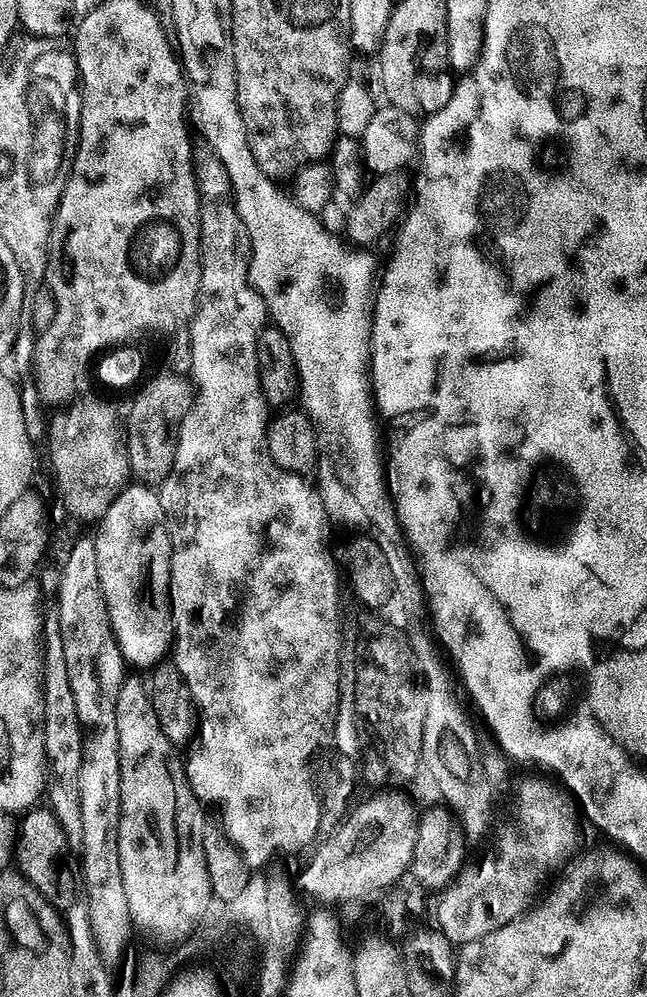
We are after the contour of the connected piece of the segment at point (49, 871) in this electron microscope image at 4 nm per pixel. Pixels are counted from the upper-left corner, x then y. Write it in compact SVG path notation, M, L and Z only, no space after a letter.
M48 806L31 809L25 813L18 830L17 846L14 850L14 862L29 882L50 903L61 910L67 910L81 895L78 883L78 868L74 863L74 853L68 848L66 834L56 821Z

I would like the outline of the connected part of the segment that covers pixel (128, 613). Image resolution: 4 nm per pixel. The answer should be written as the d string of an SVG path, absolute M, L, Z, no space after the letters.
M139 482L129 483L128 487L122 489L118 498L114 500L110 504L110 510L106 510L106 514L101 516L98 521L98 527L100 529L97 530L96 534L94 534L94 541L96 543L97 550L97 566L98 566L98 578L101 579L101 588L102 594L105 596L105 604L108 607L109 614L109 626L112 628L113 638L116 639L117 648L120 651L122 658L124 659L125 665L131 666L132 664L136 668L145 668L145 670L151 669L153 666L161 663L169 655L170 649L174 644L174 629L172 627L172 598L170 596L170 558L172 557L172 543L170 542L170 538L168 537L168 527L166 526L166 522L164 521L164 511L162 510L162 502L160 501L159 491L155 487L149 486L147 484L141 484Z

